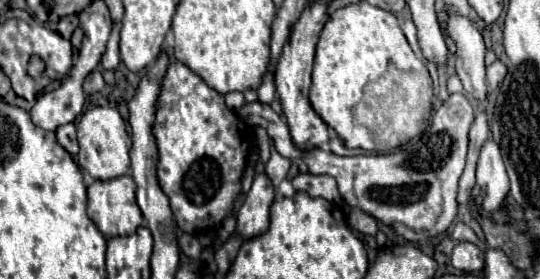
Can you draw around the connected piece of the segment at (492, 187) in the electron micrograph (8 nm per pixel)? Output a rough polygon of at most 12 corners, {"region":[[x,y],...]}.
{"region":[[492,140],[480,150],[482,210],[500,210],[508,174]]}

